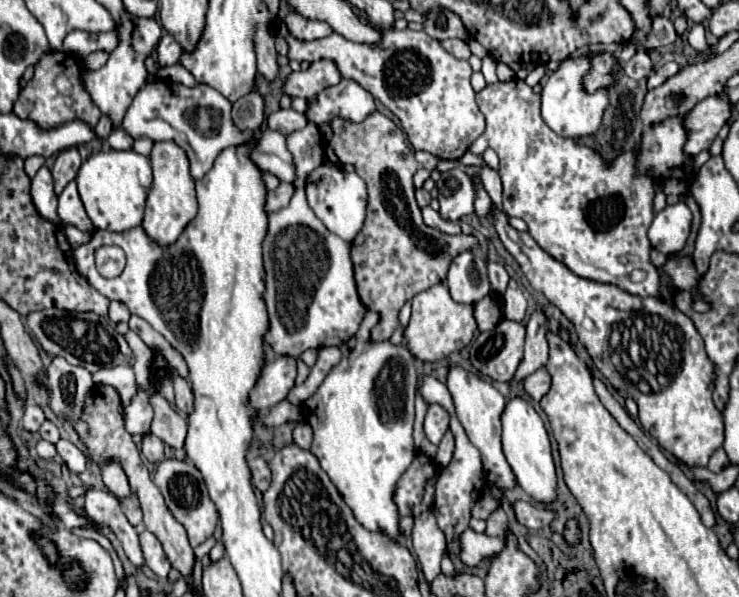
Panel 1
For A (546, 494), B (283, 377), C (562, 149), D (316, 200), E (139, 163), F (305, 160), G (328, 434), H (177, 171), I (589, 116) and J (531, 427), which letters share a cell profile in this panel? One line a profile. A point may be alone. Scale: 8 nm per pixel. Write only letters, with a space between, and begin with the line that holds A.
A J
B
C
D
E
F
G
H
I

